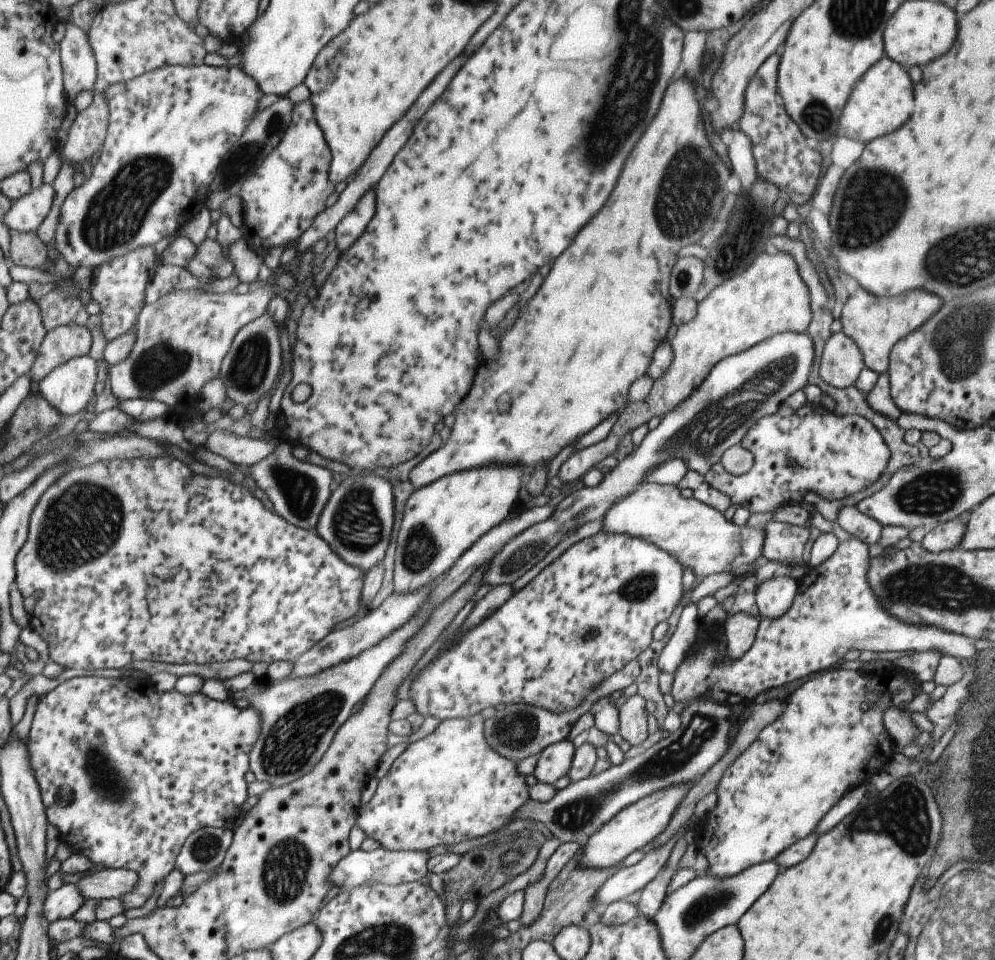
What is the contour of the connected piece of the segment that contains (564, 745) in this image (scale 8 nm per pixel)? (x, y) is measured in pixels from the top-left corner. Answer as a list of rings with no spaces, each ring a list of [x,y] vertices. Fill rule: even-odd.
[[[568,739],[547,746],[538,754],[534,776],[540,782],[553,784],[561,776],[568,775],[575,750]]]

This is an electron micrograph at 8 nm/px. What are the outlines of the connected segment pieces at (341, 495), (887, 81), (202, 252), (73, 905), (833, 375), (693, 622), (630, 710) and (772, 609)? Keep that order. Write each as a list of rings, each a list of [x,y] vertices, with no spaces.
[[[356,474],[342,480],[330,495],[315,532],[340,558],[365,572],[385,557],[394,522],[394,491],[390,482],[372,476]]]
[[[886,54],[873,64],[854,85],[838,119],[838,137],[848,137],[867,143],[878,136],[898,130],[914,112],[914,86],[908,70]]]
[[[209,238],[204,239],[198,244],[196,247],[196,254],[191,258],[186,269],[199,280],[210,278],[212,275],[218,279],[226,278],[235,272],[235,266],[232,260],[222,255],[220,243],[216,239],[212,240]]]
[[[64,883],[60,888],[47,894],[43,911],[49,922],[72,917],[84,904],[85,898],[80,893],[77,883]]]
[[[842,331],[827,338],[817,365],[820,376],[829,385],[841,389],[854,385],[865,367],[860,347]]]
[[[686,601],[686,606],[680,613],[676,630],[673,630],[672,638],[663,648],[662,655],[658,659],[657,665],[662,672],[675,673],[688,650],[697,641],[701,623],[703,623],[703,620],[698,616],[696,604],[692,601]]]
[[[636,693],[619,707],[619,733],[632,745],[639,745],[647,738],[646,699]]]
[[[790,575],[763,580],[755,588],[755,601],[762,618],[781,617],[790,608],[797,588],[797,580]]]

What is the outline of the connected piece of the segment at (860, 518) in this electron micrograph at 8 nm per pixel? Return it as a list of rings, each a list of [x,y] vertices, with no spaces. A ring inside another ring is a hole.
[[[844,507],[836,521],[844,530],[865,541],[867,545],[876,544],[880,540],[883,526],[875,518],[862,514],[857,507]]]

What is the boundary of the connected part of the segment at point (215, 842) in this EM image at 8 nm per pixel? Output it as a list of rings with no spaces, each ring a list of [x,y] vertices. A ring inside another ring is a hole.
[[[206,826],[198,829],[186,839],[176,857],[175,868],[186,876],[220,867],[232,841],[231,828]]]

